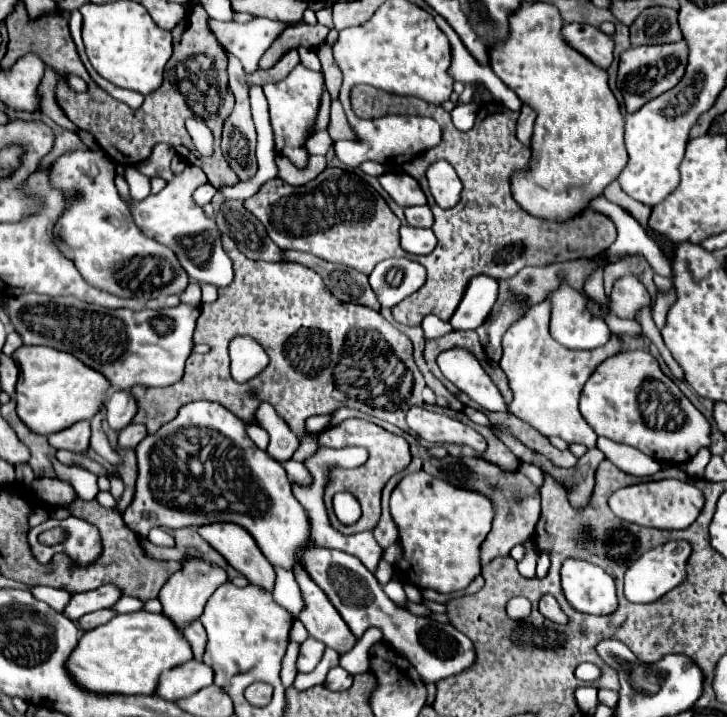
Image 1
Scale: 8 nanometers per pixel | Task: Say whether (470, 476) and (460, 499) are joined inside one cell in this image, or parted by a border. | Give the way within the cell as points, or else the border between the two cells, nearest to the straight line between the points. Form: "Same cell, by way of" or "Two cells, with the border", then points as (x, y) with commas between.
Two cells, with the border (422, 470), (453, 484), (455, 487), (482, 491), (491, 498), (496, 507), (496, 515), (494, 516), (491, 532), (486, 536), (480, 550)

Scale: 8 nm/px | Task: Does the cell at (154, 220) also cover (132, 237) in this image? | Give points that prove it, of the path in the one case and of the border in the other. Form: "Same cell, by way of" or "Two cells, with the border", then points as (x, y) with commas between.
Two cells, with the border (130, 202), (135, 223), (139, 226), (139, 229), (147, 237), (152, 237), (159, 243), (165, 244), (170, 250), (173, 250), (188, 273), (190, 280)

